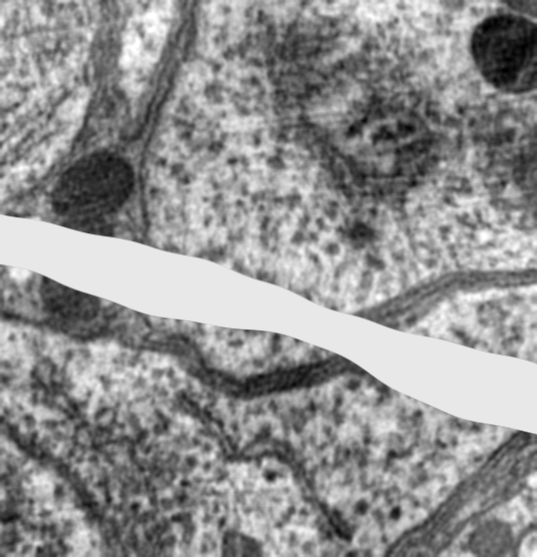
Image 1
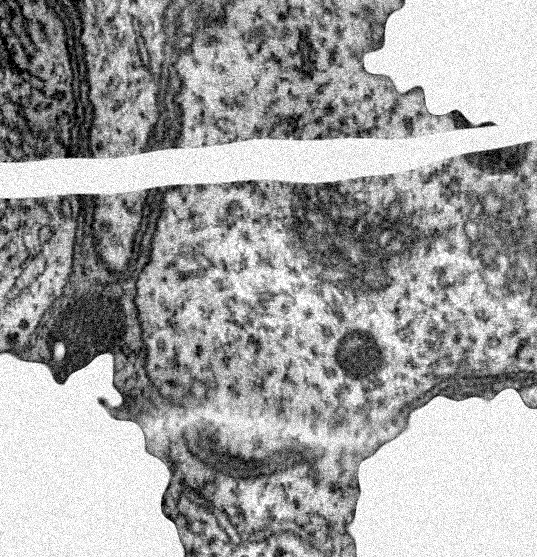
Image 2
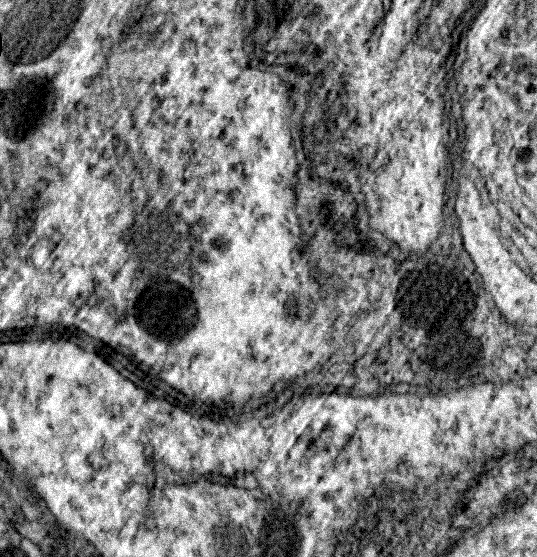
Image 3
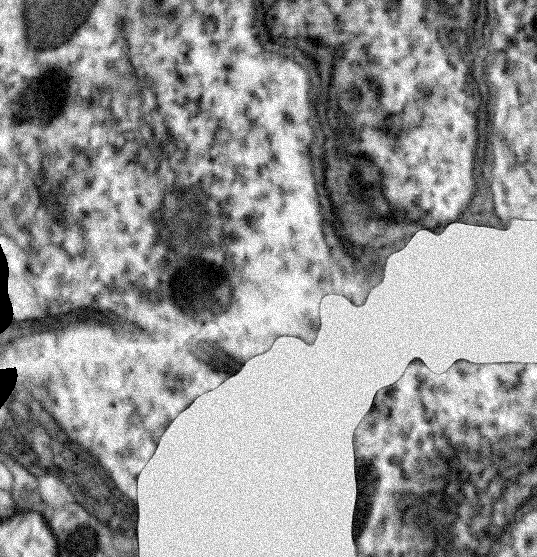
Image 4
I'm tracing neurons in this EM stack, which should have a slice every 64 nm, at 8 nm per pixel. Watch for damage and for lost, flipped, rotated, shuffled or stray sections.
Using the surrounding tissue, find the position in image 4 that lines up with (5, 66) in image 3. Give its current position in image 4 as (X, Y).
(27, 54)

